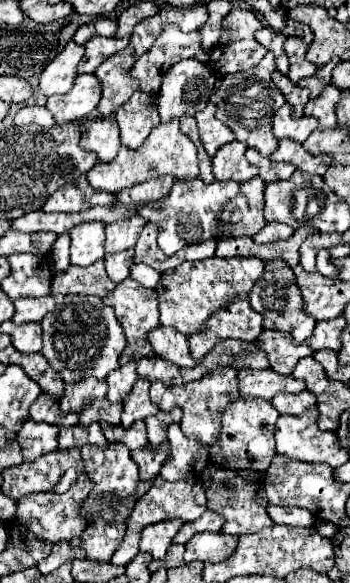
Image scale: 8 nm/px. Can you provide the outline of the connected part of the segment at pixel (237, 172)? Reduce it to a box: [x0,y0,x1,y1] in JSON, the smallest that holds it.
[213,142,259,182]

